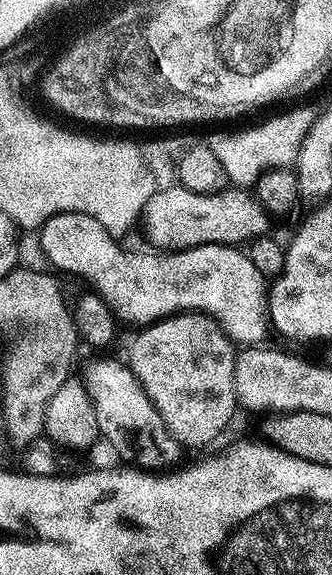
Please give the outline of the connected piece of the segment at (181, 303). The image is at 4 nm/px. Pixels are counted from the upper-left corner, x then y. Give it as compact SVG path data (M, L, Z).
M79 212L54 214L39 229L39 243L44 255L56 270L75 275L88 275L94 289L112 309L120 322L137 323L146 327L162 317L177 312L200 312L215 318L234 344L251 347L262 344L269 333L269 318L266 314L267 285L263 274L257 271L253 261L238 246L223 244L201 244L195 248L166 253L135 253L119 247L120 242L89 215Z

